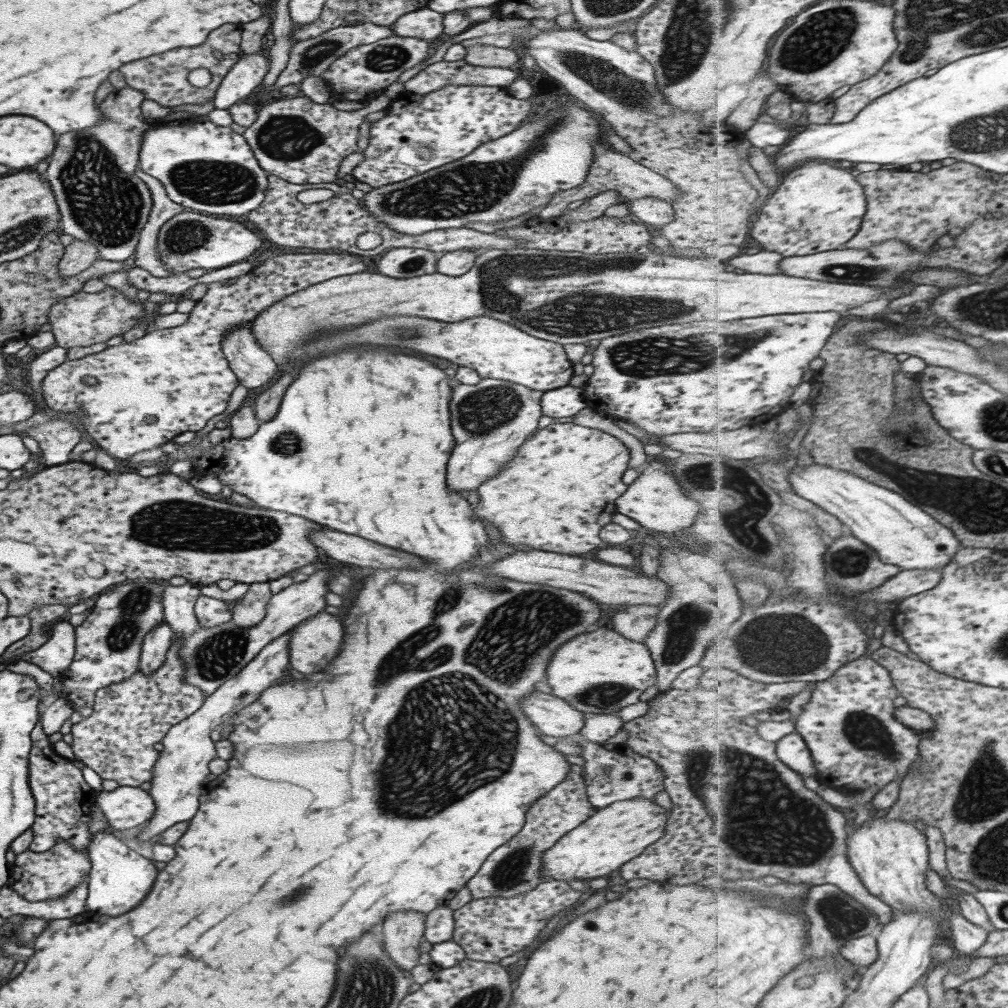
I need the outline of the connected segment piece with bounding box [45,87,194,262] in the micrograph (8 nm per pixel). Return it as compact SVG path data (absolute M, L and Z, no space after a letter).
M131 87L113 90L97 106L100 122L90 126L84 132L76 131L73 134L63 134L57 138L55 148L51 152L49 166L45 170L45 180L49 182L49 186L53 190L57 212L60 216L59 231L74 239L93 243L98 248L99 259L121 262L134 254L140 230L149 216L152 205L150 192L145 183L135 175L142 134L151 127L177 126L186 119L194 118L188 112L179 111L166 115L161 120L145 119L139 110L143 100L143 94Z

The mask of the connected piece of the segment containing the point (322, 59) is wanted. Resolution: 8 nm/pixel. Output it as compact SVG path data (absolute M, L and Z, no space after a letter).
M370 21L364 23L345 24L334 26L332 29L327 29L311 38L306 38L302 41L292 43L292 47L288 52L288 61L283 67L283 70L277 75L277 81L273 86L264 87L264 94L273 90L279 90L282 86L297 85L307 76L321 77L331 63L345 54L348 50L361 46L362 44L371 44L377 40L384 39L388 36L395 35L390 26L379 26Z

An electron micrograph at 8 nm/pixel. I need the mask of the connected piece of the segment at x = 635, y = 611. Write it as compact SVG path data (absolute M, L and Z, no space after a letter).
M631 605L612 616L611 626L622 637L643 643L647 634L655 627L659 605Z

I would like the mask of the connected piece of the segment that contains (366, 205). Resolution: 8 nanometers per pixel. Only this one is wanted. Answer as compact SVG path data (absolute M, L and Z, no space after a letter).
M565 103L560 104L531 123L523 122L513 132L481 144L459 160L453 160L401 182L372 188L360 200L362 207L389 230L408 235L447 228L465 228L468 223L474 222L495 224L536 212L545 206L556 192L581 184L593 160L593 149L606 145L603 132L607 126L582 104L568 103L567 106Z

